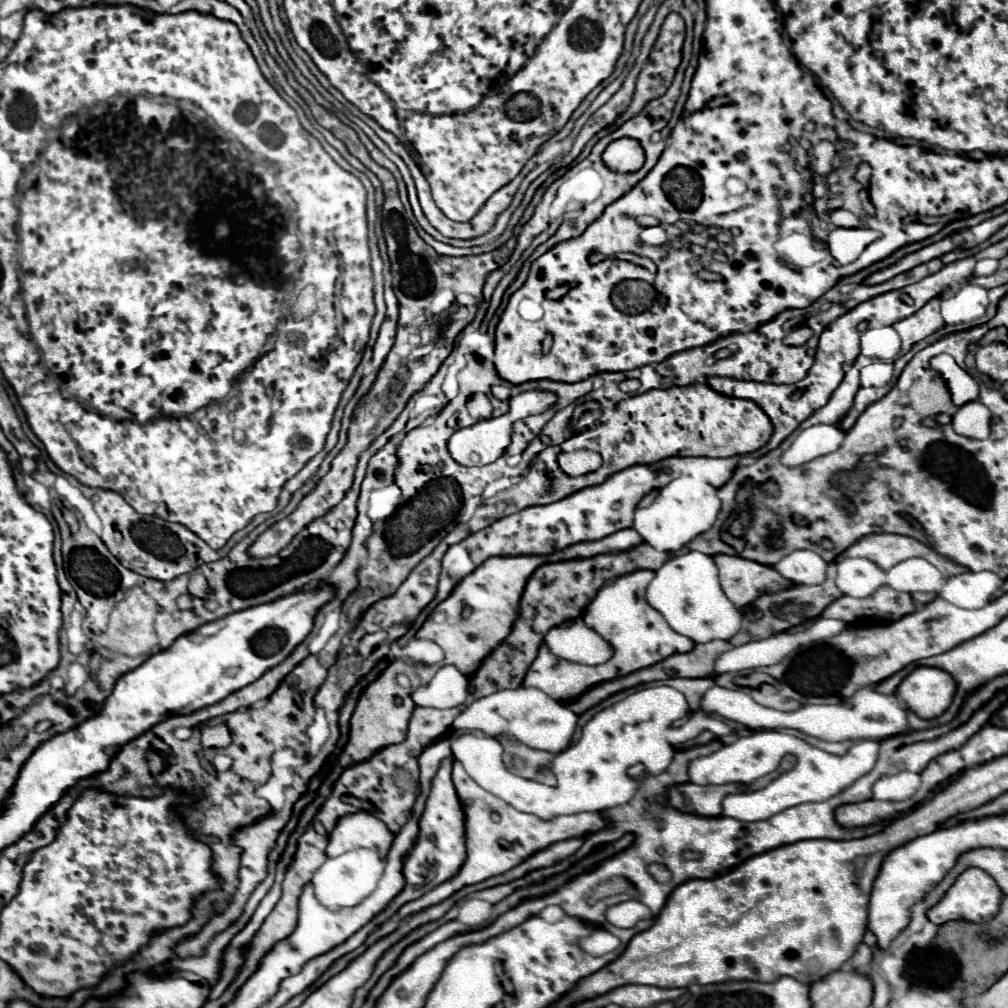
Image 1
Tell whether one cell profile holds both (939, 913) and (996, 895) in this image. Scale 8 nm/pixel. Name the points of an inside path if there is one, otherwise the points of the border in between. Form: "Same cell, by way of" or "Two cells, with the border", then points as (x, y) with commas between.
Same cell, by way of (945, 908)

